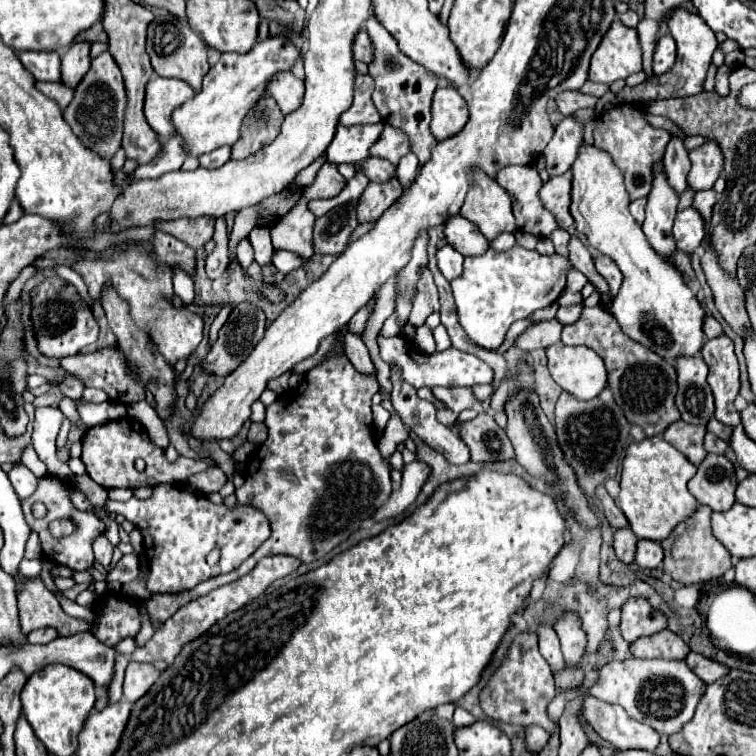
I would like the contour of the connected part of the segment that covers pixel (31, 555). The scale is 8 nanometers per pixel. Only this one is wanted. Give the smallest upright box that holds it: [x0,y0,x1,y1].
[25,533,41,559]

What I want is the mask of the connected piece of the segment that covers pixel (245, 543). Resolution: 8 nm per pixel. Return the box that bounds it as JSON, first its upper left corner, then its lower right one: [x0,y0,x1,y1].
[103,485,271,593]

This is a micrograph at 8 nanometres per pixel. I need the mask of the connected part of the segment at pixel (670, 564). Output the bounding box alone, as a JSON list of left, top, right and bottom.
[661,505,733,585]

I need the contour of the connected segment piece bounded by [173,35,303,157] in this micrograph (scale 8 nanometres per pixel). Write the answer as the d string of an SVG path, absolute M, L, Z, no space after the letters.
M269 35L253 45L249 53L223 53L221 59L209 69L203 79L203 89L173 113L177 133L185 137L189 155L203 155L223 145L233 145L241 137L241 125L245 115L255 107L259 99L267 95L267 83L281 71L301 61L301 51L283 35Z

